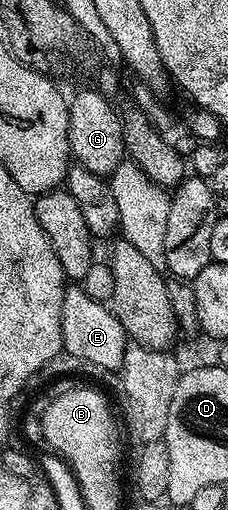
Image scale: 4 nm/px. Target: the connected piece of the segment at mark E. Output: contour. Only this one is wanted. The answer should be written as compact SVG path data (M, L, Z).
M79 283L68 284L63 295L61 339L64 353L77 355L77 359L85 359L85 363L93 363L96 371L122 370L123 360L129 348L129 338L117 315L104 302L94 301Z

